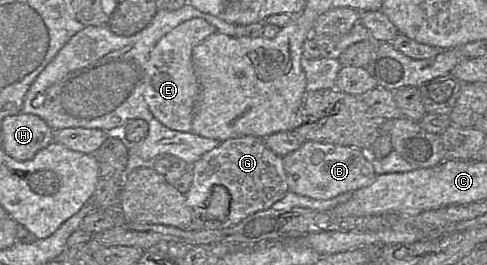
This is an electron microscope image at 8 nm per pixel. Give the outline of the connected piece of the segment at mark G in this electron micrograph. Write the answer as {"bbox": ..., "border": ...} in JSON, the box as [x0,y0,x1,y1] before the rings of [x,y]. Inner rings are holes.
{"bbox":[185,136,288,230],"border":[[[243,136],[239,138],[221,141],[214,149],[206,152],[203,156],[190,166],[193,181],[190,189],[185,194],[186,204],[192,208],[191,230],[222,229],[230,228],[238,224],[247,216],[271,208],[281,200],[288,192],[287,178],[283,165],[283,158],[269,149],[263,138],[256,136]],[[215,185],[224,186],[230,194],[230,208],[225,220],[206,219],[206,208],[211,189]]]}

